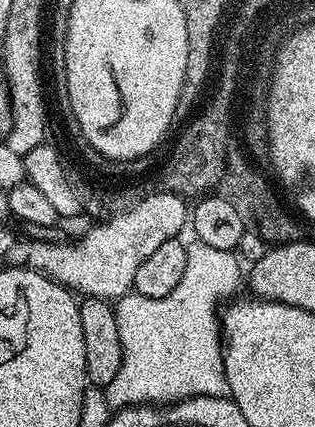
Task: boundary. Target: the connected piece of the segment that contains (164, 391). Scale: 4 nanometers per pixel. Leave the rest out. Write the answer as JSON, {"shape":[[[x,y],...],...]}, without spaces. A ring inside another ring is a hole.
{"shape":[[[195,240],[187,248],[185,276],[181,276],[181,284],[177,284],[169,296],[146,298],[132,292],[114,303],[123,358],[121,372],[113,376],[111,384],[104,387],[113,410],[139,405],[170,405],[172,402],[203,395],[220,398],[230,393],[224,374],[224,345],[219,317],[224,303],[238,295],[235,293],[239,290],[239,266],[240,259],[232,251],[212,248],[209,244]]]}

